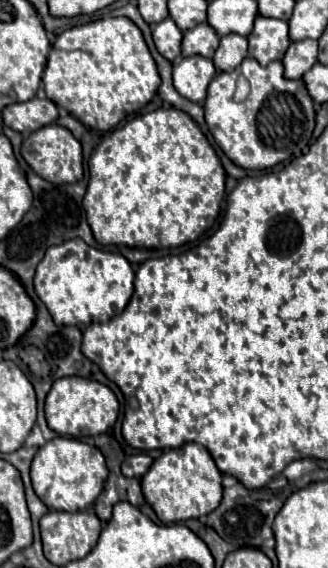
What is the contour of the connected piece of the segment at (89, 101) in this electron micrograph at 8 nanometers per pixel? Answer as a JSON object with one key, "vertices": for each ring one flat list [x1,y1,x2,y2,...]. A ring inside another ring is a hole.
{"vertices":[[127,17,99,19,63,31,51,47,43,73,47,99,97,131,109,131,129,113,143,109,159,85,161,77,143,33]]}

